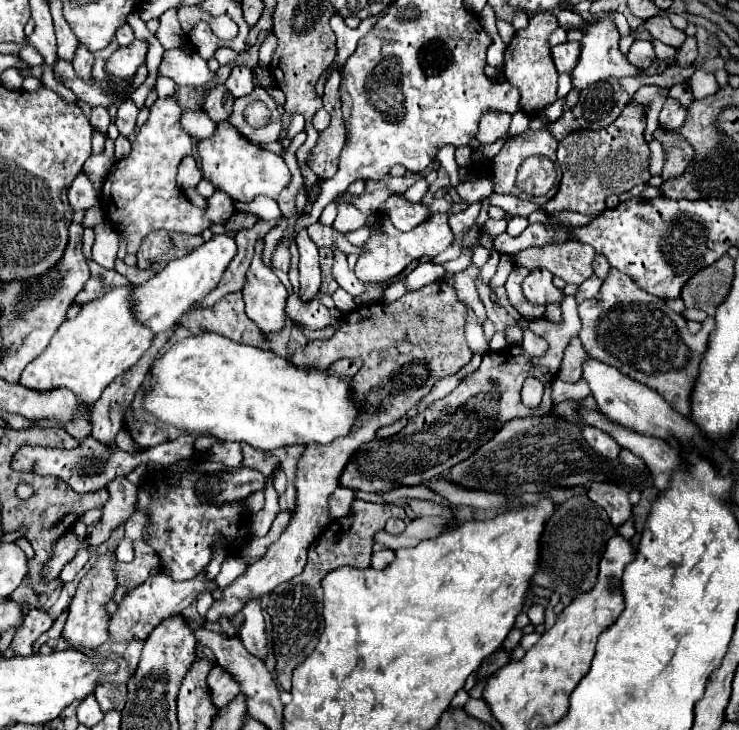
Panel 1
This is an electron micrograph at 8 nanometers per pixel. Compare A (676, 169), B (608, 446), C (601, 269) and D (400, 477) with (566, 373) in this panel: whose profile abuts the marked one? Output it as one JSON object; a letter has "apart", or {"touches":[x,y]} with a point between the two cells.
{"A":"apart","B":"apart","C":"apart","D":{"touches":[563,354]}}

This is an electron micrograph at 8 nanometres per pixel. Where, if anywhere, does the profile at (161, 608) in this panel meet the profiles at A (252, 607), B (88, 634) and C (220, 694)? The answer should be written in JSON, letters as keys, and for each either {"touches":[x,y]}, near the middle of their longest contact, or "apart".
{"A":"apart","B":{"touches":[107,630]},"C":"apart"}

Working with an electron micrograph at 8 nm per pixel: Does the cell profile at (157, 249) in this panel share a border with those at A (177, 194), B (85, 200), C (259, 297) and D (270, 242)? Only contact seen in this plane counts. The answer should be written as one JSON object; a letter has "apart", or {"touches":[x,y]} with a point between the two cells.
{"A":{"touches":[165,230]},"B":"apart","C":"apart","D":"apart"}

